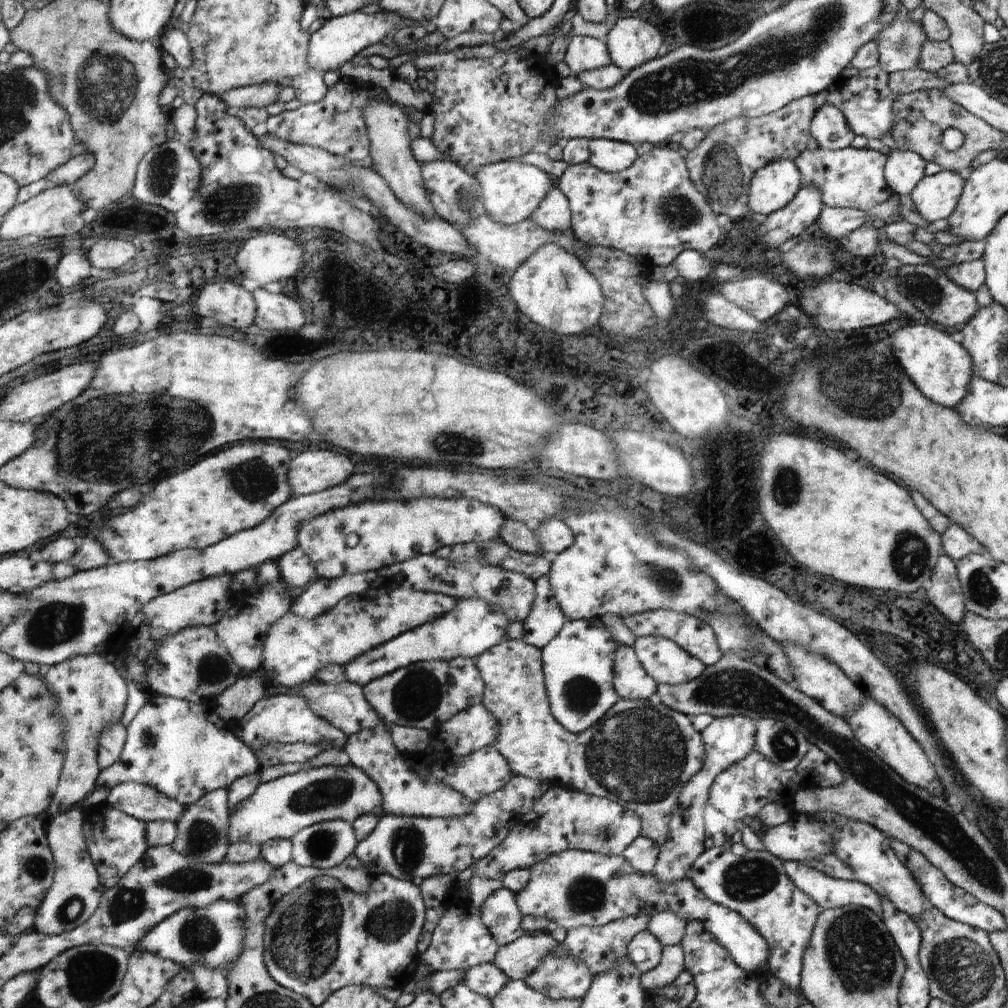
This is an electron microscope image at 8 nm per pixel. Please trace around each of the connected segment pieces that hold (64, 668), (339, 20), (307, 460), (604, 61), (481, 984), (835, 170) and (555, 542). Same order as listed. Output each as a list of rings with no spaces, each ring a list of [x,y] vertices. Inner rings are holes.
[[[80,655],[57,664],[51,667],[45,680],[52,692],[59,697],[65,726],[64,738],[67,740],[67,763],[63,779],[57,783],[58,794],[47,812],[49,817],[55,818],[79,807],[99,788],[103,776],[103,769],[99,764],[100,740],[112,723],[120,722],[122,714],[127,710],[131,692],[115,659],[105,655]]]
[[[352,12],[345,16],[332,17],[324,22],[322,28],[311,34],[309,46],[309,61],[312,68],[318,72],[328,72],[329,70],[339,70],[344,62],[352,61],[352,56],[365,49],[370,44],[380,42],[398,22],[398,16],[394,14],[364,14],[364,12]]]
[[[310,448],[292,459],[287,472],[293,496],[326,491],[347,482],[354,464],[340,452]]]
[[[572,35],[570,38],[564,62],[570,68],[571,75],[576,76],[613,64],[610,50],[604,41],[581,35]]]
[[[487,963],[470,968],[462,976],[462,983],[466,984],[468,988],[472,988],[472,992],[479,993],[480,996],[491,1000],[503,991],[509,983],[509,979],[498,965]]]
[[[844,148],[841,150],[804,150],[793,160],[803,174],[803,186],[818,188],[822,202],[828,207],[847,207],[857,210],[870,210],[879,207],[892,196],[887,184],[886,164],[888,157],[882,152],[868,149]]]
[[[552,517],[539,524],[535,535],[543,552],[555,556],[574,544],[574,533],[559,517]]]

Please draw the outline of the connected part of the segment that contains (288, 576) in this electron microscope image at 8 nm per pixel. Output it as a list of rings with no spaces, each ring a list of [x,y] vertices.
[[[299,546],[281,556],[277,564],[283,579],[296,588],[305,588],[320,577],[311,558]]]

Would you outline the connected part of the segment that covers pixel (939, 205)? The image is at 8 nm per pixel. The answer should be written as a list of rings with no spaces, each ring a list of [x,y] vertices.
[[[950,170],[922,178],[910,198],[924,223],[950,218],[959,206],[965,183],[964,176]]]

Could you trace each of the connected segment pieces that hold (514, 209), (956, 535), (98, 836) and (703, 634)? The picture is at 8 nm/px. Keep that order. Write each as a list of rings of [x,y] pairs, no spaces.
[[[514,159],[489,163],[481,167],[473,176],[480,184],[478,196],[486,208],[486,215],[494,217],[504,225],[514,225],[529,219],[530,214],[548,194],[548,190],[552,189],[552,180],[544,170],[530,164],[522,164]]]
[[[950,521],[948,527],[941,536],[943,537],[943,553],[952,561],[958,563],[971,554],[988,555],[988,550],[984,548],[984,544],[980,544],[962,525]]]
[[[108,801],[97,804],[93,810],[86,817],[84,824],[88,849],[99,869],[104,887],[112,889],[118,886],[120,880],[125,878],[148,854],[150,850],[147,834],[149,824],[114,808]]]
[[[644,611],[623,618],[624,624],[635,637],[664,637],[676,642],[693,657],[703,661],[705,665],[713,665],[722,658],[718,637],[708,622],[692,615],[674,611]]]

